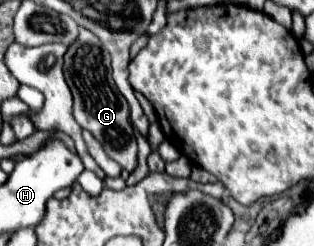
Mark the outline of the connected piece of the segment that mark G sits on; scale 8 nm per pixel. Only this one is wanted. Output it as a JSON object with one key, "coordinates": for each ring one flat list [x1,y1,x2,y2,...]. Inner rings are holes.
{"coordinates":[[80,28,78,42,74,42,64,54,64,78,74,98,74,106,72,106,74,120,84,130,92,132,92,136,104,146,104,152,112,160,116,160,124,170,126,166,130,166,132,172,138,164,136,160,138,146,136,146,134,130,130,126,130,106,114,86,114,80,110,78,110,54,102,50,102,42,98,42,98,38,90,34,90,30]]}

